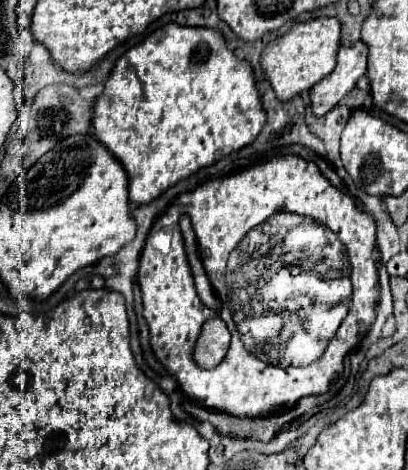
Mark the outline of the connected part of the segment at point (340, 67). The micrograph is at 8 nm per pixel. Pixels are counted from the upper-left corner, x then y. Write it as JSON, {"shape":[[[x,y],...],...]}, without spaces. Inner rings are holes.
{"shape":[[[358,41],[350,47],[342,45],[338,51],[336,69],[310,89],[314,115],[324,115],[338,105],[340,99],[358,83],[358,79],[366,75],[366,65],[368,47],[364,41]]]}

